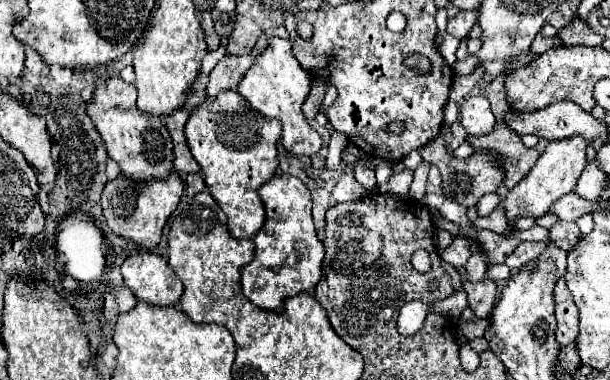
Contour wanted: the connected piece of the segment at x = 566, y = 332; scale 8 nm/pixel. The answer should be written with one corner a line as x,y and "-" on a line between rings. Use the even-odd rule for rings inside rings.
560,279
554,289
554,303
556,303
556,339
560,349
574,343
578,335
578,309
572,301
570,291
566,289
566,281

